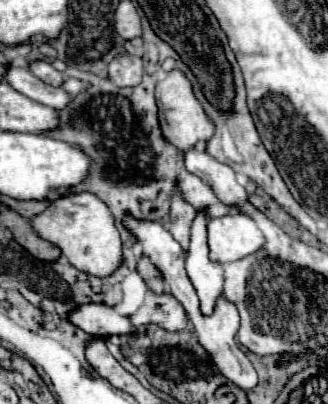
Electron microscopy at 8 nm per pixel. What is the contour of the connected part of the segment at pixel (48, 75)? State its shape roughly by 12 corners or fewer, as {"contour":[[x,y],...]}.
{"contour":[[46,60],[30,62],[44,84],[60,86],[64,76]]}

